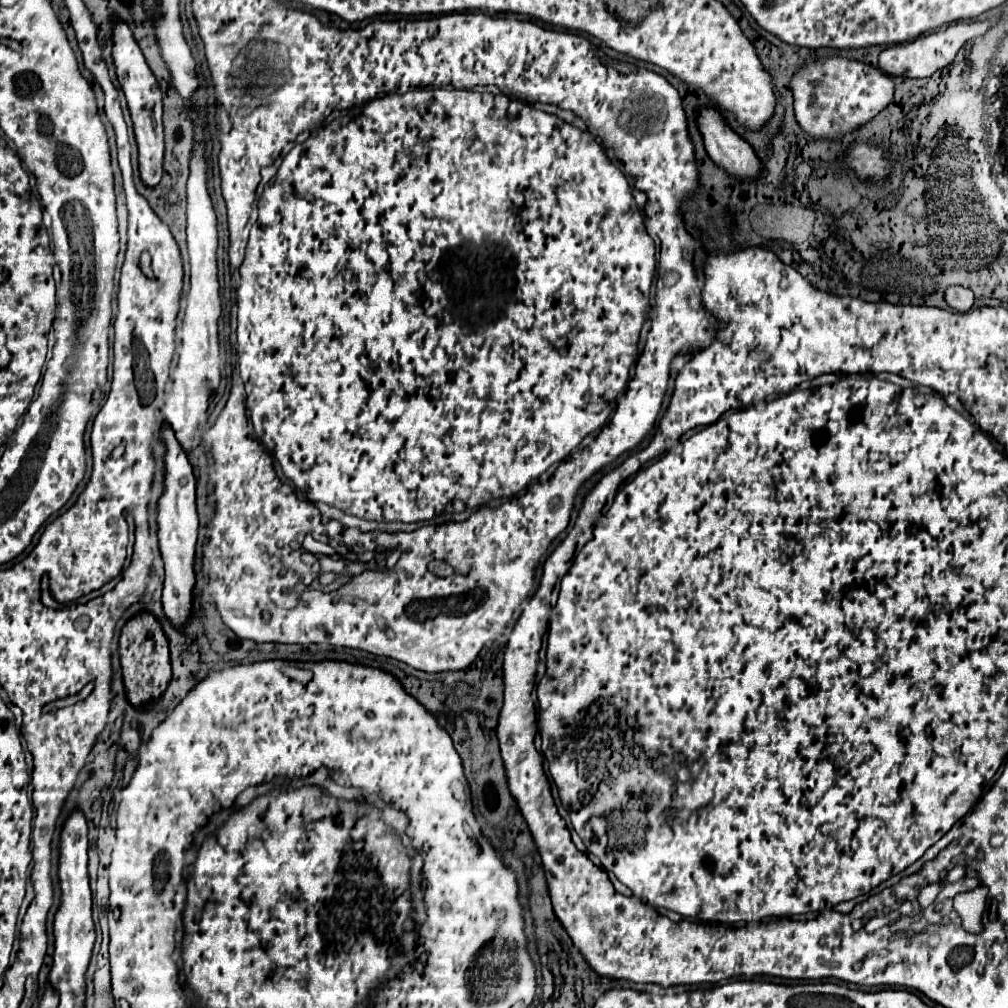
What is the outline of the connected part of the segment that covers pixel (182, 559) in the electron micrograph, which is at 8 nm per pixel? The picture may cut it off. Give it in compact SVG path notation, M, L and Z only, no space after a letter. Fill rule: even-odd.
M167 422L161 426L161 442L165 446L163 464L165 464L165 476L163 476L163 494L157 500L157 538L159 548L163 554L165 564L165 588L163 588L163 610L171 624L175 628L181 628L191 612L191 596L193 596L193 584L195 584L195 572L193 572L193 554L195 554L195 542L197 542L197 510L195 510L195 476L193 466L189 464L189 458L181 444L175 438L175 432Z

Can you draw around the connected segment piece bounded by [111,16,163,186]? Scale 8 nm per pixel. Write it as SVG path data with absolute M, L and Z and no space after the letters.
M117 16L111 18L113 28L113 66L117 70L117 78L121 82L121 88L127 98L127 106L131 112L131 120L135 126L135 140L139 146L139 172L147 186L155 186L161 180L163 174L163 124L161 124L161 90L159 84L149 70L143 52L139 50L139 44L133 38L133 32L129 26L119 20Z

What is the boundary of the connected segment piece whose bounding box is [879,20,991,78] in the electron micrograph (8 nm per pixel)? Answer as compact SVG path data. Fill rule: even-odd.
M979 20L979 22L971 22L971 24L951 24L945 30L927 34L927 36L919 36L917 40L911 40L907 44L897 44L897 46L889 46L879 54L879 68L889 74L889 76L911 76L911 78L925 78L931 76L933 72L949 66L953 62L953 58L957 56L957 52L961 50L961 46L971 40L977 38L981 34L987 32L987 28L991 26L989 20Z

